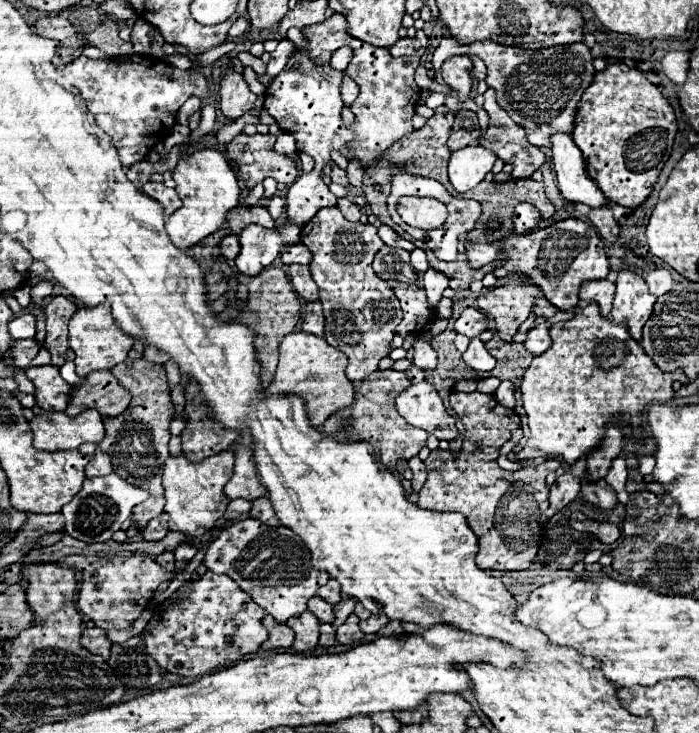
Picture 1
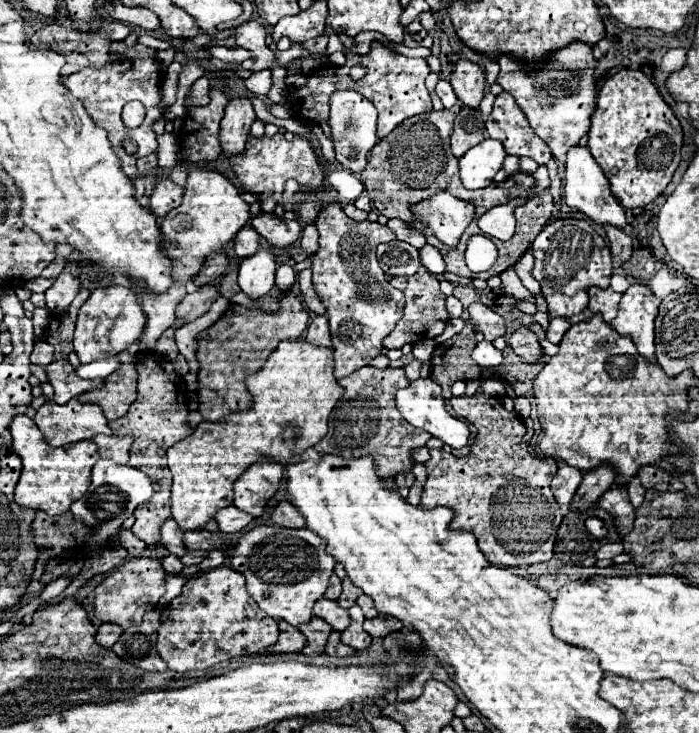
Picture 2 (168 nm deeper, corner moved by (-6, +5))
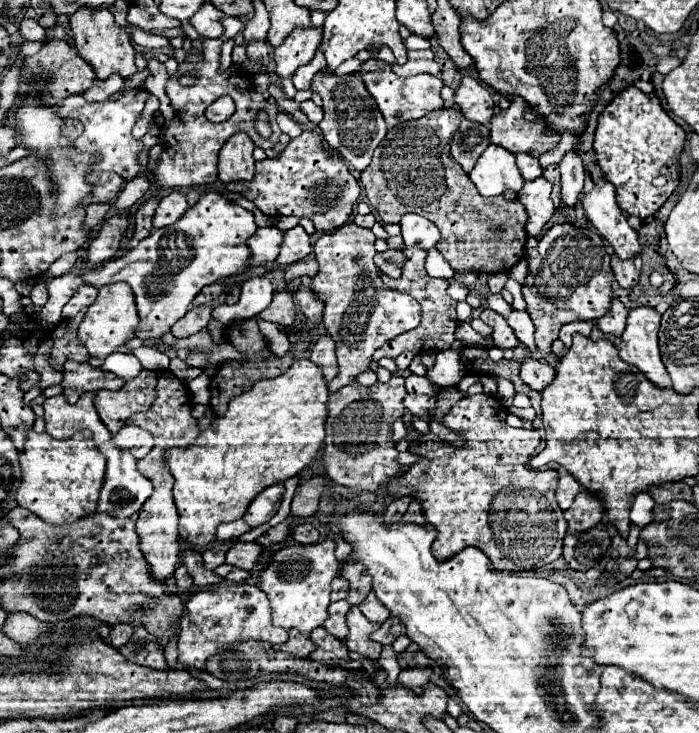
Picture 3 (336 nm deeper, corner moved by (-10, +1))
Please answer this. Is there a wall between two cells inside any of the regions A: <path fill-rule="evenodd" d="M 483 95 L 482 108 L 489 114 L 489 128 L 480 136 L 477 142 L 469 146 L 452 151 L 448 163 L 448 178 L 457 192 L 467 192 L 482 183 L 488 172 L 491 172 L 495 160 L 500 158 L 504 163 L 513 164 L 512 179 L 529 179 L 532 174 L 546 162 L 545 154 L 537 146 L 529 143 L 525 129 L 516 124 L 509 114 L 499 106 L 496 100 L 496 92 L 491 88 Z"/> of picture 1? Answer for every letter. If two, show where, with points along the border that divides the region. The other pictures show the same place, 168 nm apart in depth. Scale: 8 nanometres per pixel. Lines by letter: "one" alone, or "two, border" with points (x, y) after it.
A: two, border (476, 142), (487, 147), (497, 157)

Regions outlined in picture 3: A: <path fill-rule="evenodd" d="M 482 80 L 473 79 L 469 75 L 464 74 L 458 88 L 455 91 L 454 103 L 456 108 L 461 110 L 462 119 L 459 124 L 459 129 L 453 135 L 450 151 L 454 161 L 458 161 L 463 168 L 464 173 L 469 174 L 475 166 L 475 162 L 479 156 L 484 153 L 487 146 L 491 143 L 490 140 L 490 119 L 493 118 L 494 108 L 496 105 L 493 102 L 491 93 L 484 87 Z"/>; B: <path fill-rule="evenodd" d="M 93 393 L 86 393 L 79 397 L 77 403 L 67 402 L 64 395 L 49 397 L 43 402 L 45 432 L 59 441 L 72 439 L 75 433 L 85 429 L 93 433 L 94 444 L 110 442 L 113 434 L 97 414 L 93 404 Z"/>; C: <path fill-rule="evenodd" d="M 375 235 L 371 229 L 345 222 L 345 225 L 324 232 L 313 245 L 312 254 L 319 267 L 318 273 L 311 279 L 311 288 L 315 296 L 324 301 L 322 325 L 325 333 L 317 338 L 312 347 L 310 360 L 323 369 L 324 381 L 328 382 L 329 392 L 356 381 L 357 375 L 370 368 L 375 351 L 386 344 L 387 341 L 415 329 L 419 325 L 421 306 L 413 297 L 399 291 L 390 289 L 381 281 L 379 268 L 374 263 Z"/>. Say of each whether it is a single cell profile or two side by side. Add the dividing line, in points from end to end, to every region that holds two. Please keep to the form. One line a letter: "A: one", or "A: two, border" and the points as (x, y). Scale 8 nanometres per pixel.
A: two, border (462, 116), (464, 115), (471, 120), (488, 125)
B: one
C: two, border (326, 334), (334, 343), (337, 361), (337, 372), (328, 382)

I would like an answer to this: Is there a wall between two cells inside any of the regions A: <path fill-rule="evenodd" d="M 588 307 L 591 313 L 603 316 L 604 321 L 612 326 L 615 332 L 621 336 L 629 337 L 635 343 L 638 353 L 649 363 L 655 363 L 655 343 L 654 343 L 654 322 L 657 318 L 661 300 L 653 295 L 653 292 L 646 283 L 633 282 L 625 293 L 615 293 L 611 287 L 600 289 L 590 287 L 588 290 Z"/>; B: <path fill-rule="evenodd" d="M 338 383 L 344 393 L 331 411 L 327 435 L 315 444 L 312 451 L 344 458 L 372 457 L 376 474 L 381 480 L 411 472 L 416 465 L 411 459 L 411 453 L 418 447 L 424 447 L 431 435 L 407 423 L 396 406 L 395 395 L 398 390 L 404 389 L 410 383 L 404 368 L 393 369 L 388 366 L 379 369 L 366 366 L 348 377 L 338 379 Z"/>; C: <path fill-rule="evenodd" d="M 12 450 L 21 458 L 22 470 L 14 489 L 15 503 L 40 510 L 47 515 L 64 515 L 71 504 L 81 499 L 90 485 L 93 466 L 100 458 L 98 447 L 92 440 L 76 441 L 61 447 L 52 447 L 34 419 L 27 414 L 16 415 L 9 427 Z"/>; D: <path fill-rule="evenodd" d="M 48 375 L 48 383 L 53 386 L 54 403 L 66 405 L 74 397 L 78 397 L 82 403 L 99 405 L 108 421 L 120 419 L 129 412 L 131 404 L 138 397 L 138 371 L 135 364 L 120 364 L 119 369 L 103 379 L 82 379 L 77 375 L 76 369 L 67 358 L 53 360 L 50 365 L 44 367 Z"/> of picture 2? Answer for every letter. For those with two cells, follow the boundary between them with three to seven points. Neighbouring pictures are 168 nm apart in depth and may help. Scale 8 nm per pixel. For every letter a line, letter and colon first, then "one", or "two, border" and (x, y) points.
A: two, border (622, 294), (617, 305), (616, 314), (610, 323)
B: one
C: one
D: two, border (104, 380), (101, 386), (87, 390), (77, 396)

